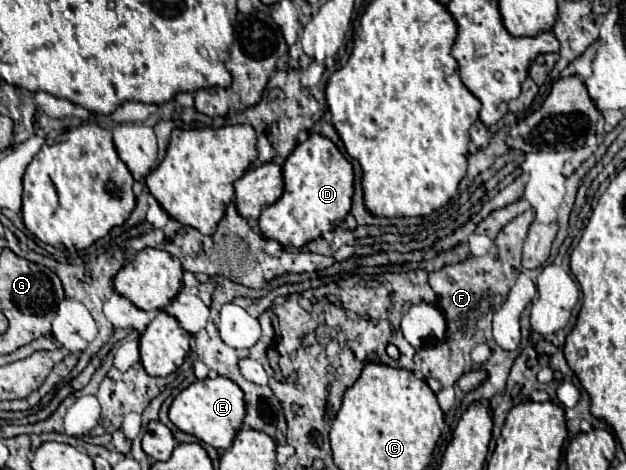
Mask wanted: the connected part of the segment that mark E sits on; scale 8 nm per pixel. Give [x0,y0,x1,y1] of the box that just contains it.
[168,374,246,450]

